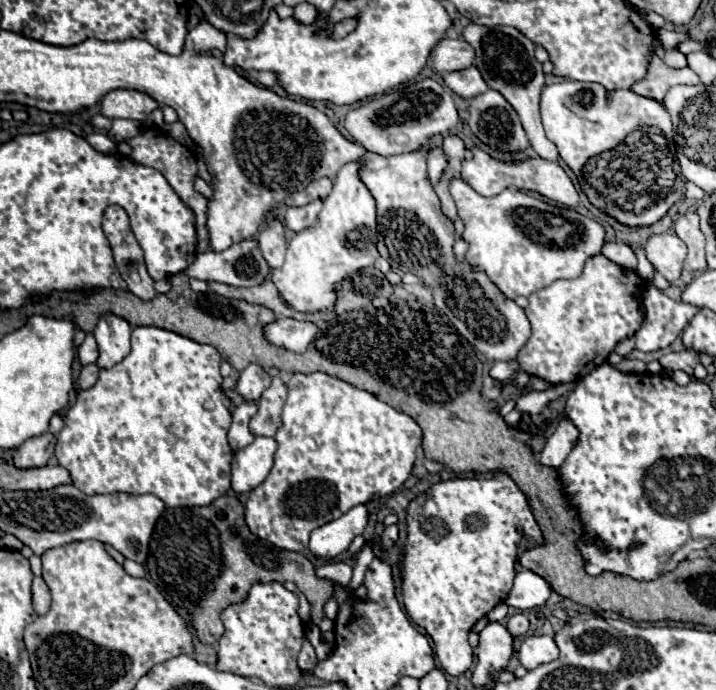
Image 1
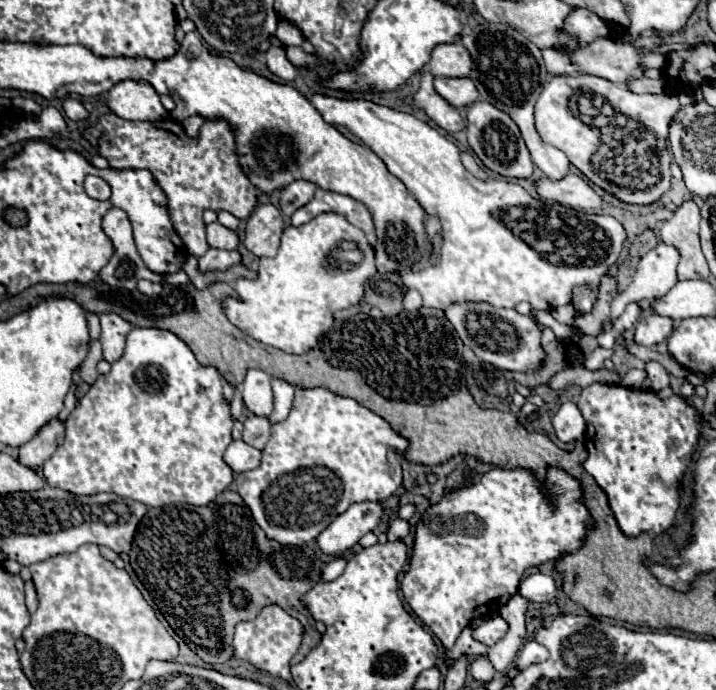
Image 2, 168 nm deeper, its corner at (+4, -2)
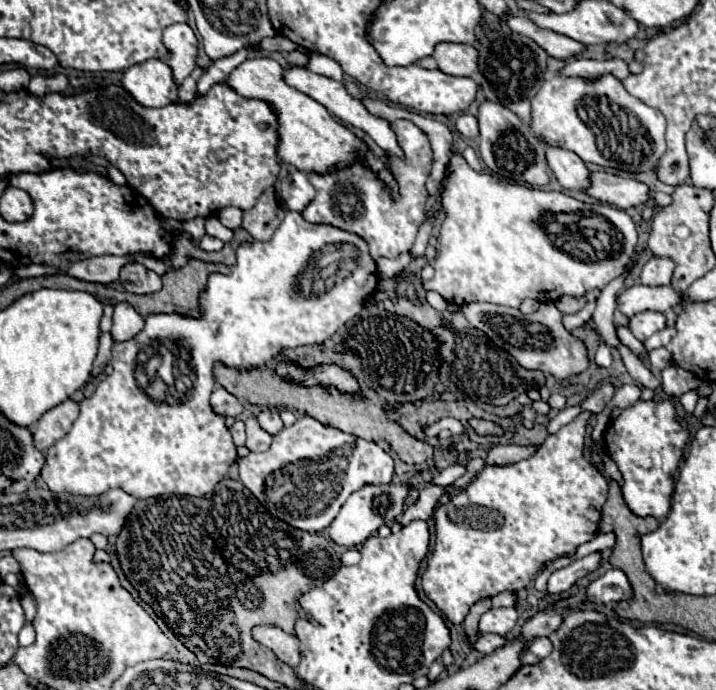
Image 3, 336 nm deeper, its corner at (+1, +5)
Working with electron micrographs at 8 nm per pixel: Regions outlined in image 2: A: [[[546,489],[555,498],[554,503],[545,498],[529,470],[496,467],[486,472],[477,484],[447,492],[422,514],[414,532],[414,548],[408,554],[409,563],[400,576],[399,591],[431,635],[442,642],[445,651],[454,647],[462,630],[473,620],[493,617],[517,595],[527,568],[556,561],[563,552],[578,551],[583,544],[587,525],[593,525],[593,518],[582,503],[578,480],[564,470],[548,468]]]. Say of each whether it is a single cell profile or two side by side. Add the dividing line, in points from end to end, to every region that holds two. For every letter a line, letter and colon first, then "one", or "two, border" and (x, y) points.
A: one

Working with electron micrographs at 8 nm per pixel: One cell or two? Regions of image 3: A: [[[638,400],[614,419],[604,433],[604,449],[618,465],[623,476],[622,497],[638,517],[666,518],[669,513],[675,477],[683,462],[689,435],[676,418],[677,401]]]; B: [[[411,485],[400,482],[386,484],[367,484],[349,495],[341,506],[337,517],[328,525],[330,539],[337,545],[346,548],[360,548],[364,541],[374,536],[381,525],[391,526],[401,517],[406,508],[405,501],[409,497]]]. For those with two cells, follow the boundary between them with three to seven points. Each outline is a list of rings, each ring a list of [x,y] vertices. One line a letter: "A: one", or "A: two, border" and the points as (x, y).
A: one
B: one

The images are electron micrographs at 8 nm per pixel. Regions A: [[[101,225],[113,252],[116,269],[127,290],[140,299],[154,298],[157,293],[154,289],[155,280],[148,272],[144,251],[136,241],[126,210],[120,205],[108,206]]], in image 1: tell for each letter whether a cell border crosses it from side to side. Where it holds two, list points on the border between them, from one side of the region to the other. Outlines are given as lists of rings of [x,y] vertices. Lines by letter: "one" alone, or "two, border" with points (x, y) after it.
A: one

